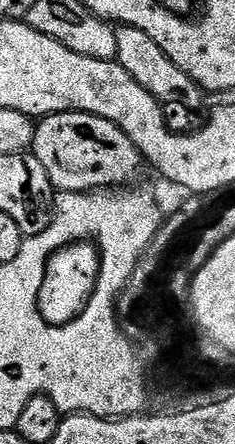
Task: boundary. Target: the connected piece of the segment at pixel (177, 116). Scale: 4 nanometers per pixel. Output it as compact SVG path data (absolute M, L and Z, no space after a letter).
M123 24L115 27L114 33L118 64L124 66L124 70L128 70L128 74L132 74L132 78L136 78L136 82L144 86L144 90L148 90L160 102L165 102L162 104L162 112L166 116L166 124L170 130L183 133L192 132L199 127L200 119L198 120L197 112L202 108L204 93L198 84L192 82L192 78L188 78L188 74L184 74L184 70L180 70L176 62L169 60L164 50L160 50L160 46L156 46L156 42L152 42L152 38L144 34L144 30Z

